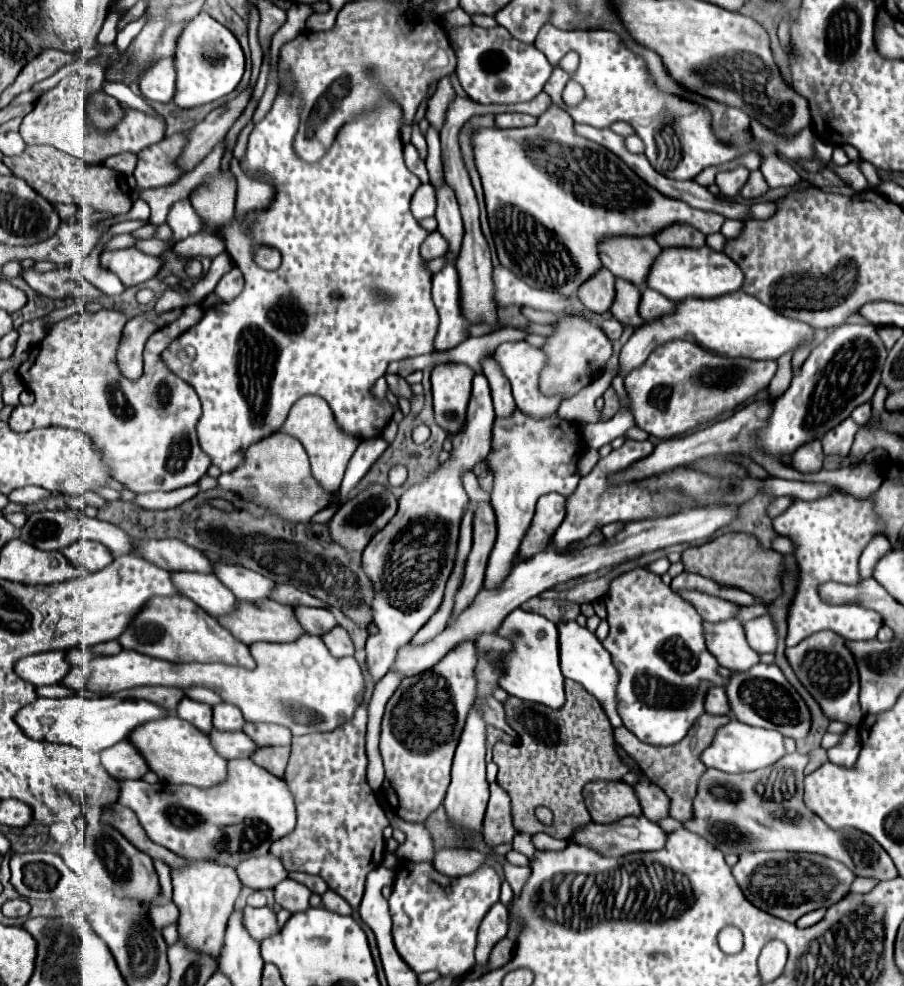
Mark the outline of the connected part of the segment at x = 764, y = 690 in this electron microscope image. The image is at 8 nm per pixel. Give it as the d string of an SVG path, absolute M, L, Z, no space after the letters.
M758 663L750 667L750 671L746 669L732 673L724 689L726 689L730 711L738 721L754 727L780 731L784 737L792 737L792 739L804 739L808 735L810 711L806 703L798 697L798 693L788 685L788 681L784 679L782 671L776 665Z

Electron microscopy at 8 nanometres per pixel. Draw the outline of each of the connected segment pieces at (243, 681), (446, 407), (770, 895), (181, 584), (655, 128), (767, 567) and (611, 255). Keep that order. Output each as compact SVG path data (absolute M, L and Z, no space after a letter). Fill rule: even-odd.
M302 635L296 641L290 643L252 643L250 647L252 657L256 661L256 669L248 671L242 667L232 665L220 665L220 663L166 663L162 659L142 655L136 651L120 651L114 657L96 657L90 661L90 677L86 683L86 689L94 693L118 693L122 689L134 689L140 685L164 685L164 687L210 687L214 693L218 693L224 701L234 703L240 707L246 721L252 723L276 723L284 725L292 731L292 735L306 735L314 731L334 731L334 727L346 723L350 715L354 715L356 699L364 689L364 675L360 665L354 657L332 657L326 645L318 635Z
M442 363L432 369L436 423L448 433L462 429L470 399L474 369L462 363Z
M744 851L740 861L732 867L732 873L752 905L790 923L814 909L838 903L850 893L850 885L856 879L840 861L804 851Z
M172 571L170 579L174 587L178 587L180 595L190 597L198 607L202 607L208 615L220 617L236 607L236 599L228 587L222 587L214 575L190 573L190 571Z
M546 23L534 45L546 55L553 67L552 77L544 85L544 91L550 95L552 103L564 109L574 119L574 123L586 123L592 127L610 127L614 121L630 123L648 149L650 165L660 175L678 181L694 179L708 165L732 161L752 145L750 141L742 149L736 149L718 141L710 129L710 113L696 103L658 91L646 73L646 63L642 57L624 49L618 35L612 31L560 31ZM568 51L576 51L578 55L582 53L578 71L572 75L572 79L576 79L586 91L586 97L578 107L568 107L562 101L562 91L570 75L559 63Z
M726 533L706 545L690 547L682 553L682 561L686 571L714 579L722 585L740 587L762 601L772 601L780 595L780 573L782 573L780 553L772 549L764 551L756 541L756 537L748 533Z
M612 235L598 243L598 255L604 267L616 277L622 277L634 285L644 285L650 265L662 249L652 237Z

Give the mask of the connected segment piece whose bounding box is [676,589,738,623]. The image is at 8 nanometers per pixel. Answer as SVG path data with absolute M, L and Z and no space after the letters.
M680 589L676 591L682 599L686 599L688 603L694 605L694 609L702 615L702 619L710 621L710 623L718 623L724 619L734 619L736 615L736 605L730 601L724 601L716 595L708 595L696 589Z

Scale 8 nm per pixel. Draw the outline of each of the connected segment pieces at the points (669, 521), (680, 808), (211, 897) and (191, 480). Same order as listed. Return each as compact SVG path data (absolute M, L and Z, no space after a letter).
M728 505L688 509L688 511L682 511L678 515L666 517L666 519L644 519L644 521L626 523L618 531L616 537L604 539L602 543L592 545L592 547L584 547L576 553L562 553L560 555L552 549L540 551L534 557L514 565L514 569L510 571L510 575L506 577L502 587L482 589L476 595L476 599L472 601L472 605L468 609L464 609L462 615L454 617L440 635L436 635L434 639L430 639L428 643L422 643L422 645L412 645L412 643L402 645L396 653L394 663L392 663L392 671L396 671L402 679L412 677L412 675L420 675L422 671L432 669L434 663L438 663L458 643L476 641L484 633L494 633L500 627L502 619L506 619L506 615L510 611L514 611L516 607L520 607L524 601L528 601L528 599L532 599L532 597L536 597L536 595L540 595L540 593L544 593L544 591L548 591L548 589L552 589L560 583L568 583L572 579L596 573L604 567L620 565L620 563L636 559L644 553L652 553L652 551L666 549L666 547L672 547L672 545L678 545L678 543L692 543L696 539L710 537L718 527L724 527L732 519L736 519L736 515L738 515L738 507L728 507Z
M704 713L698 717L698 721L690 727L690 731L686 733L686 737L682 741L678 741L676 745L670 747L654 747L648 743L642 743L638 737L634 737L634 733L630 733L626 727L618 727L614 729L614 739L616 743L630 753L630 757L634 761L640 763L640 769L644 771L644 775L654 781L670 799L670 817L674 819L686 819L692 813L692 801L694 801L694 791L698 785L698 779L702 775L702 771L706 769L700 761L700 753L704 751L704 747L708 747L716 735L716 729L726 725L730 721L728 715L710 715Z
M188 861L188 867L172 871L174 885L174 903L180 911L178 917L178 935L180 941L204 955L210 955L218 961L224 947L224 931L230 913L234 911L234 901L240 895L242 883L232 867L218 865L214 861Z
M188 305L184 313L174 323L158 329L144 349L144 373L140 379L126 379L116 365L116 347L122 335L122 327L126 323L124 315L118 311L96 311L96 313L76 313L70 315L56 325L52 325L50 333L30 351L28 359L20 365L18 373L24 385L34 393L32 405L20 405L12 411L8 423L14 431L30 431L36 427L68 427L88 433L94 443L104 451L106 463L114 471L114 479L124 483L134 493L148 491L174 491L186 485L194 485L202 475L206 475L212 465L210 457L200 449L196 423L202 417L202 407L196 391L186 385L180 377L176 377L166 363L162 361L162 351L184 331L194 327L204 317L202 307Z

